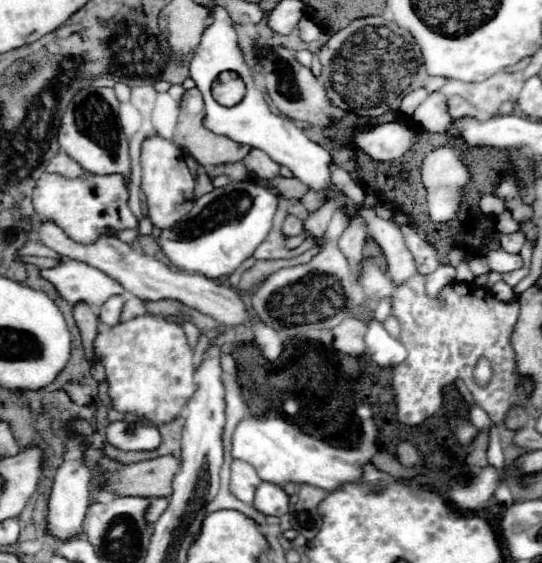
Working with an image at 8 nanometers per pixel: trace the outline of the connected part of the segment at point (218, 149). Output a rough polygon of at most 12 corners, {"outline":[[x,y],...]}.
{"outline":[[197,88],[181,100],[175,142],[205,168],[243,162],[251,148],[205,130]]}

